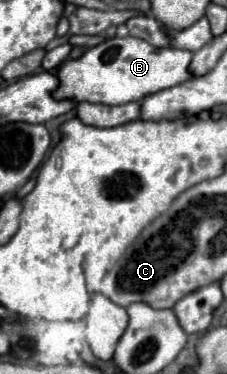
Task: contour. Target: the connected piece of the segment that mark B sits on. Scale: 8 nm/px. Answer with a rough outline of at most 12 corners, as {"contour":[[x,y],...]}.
{"contour":[[114,37],[60,65],[56,99],[124,105],[192,77],[192,51]]}

